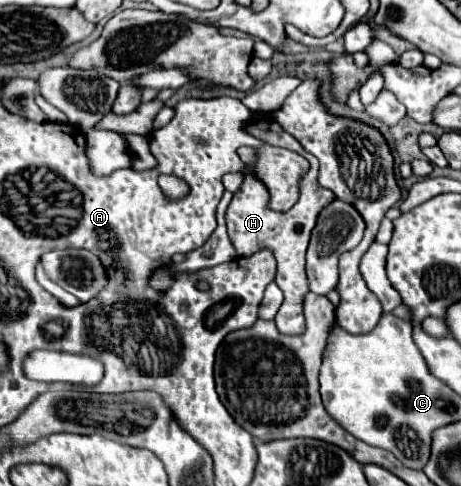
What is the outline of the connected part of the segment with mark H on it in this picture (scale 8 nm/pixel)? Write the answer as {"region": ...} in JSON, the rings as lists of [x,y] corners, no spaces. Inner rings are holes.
{"region":[[[258,116],[250,126],[248,132],[252,136],[256,136],[258,140],[272,144],[272,146],[280,146],[280,148],[288,148],[292,152],[298,152],[300,156],[304,156],[310,162],[310,170],[308,174],[302,178],[300,182],[300,198],[298,202],[288,210],[288,212],[276,212],[268,208],[268,200],[270,200],[270,192],[268,188],[254,176],[254,174],[244,174],[244,182],[240,186],[240,190],[234,194],[228,210],[226,210],[226,220],[228,220],[228,232],[230,232],[230,240],[236,246],[238,256],[252,256],[260,250],[270,250],[278,262],[278,272],[276,272],[276,284],[280,286],[280,290],[284,292],[284,306],[280,306],[278,314],[276,314],[276,326],[280,332],[284,334],[302,334],[306,330],[306,322],[304,322],[304,312],[302,312],[302,302],[304,296],[310,292],[308,288],[308,278],[306,278],[306,248],[308,248],[308,240],[310,240],[310,232],[316,226],[316,216],[318,210],[322,210],[326,204],[330,204],[330,200],[334,200],[332,190],[322,188],[318,184],[319,162],[315,156],[308,154],[296,138],[292,138],[288,132],[282,130],[282,126],[272,118],[272,116]]]}

